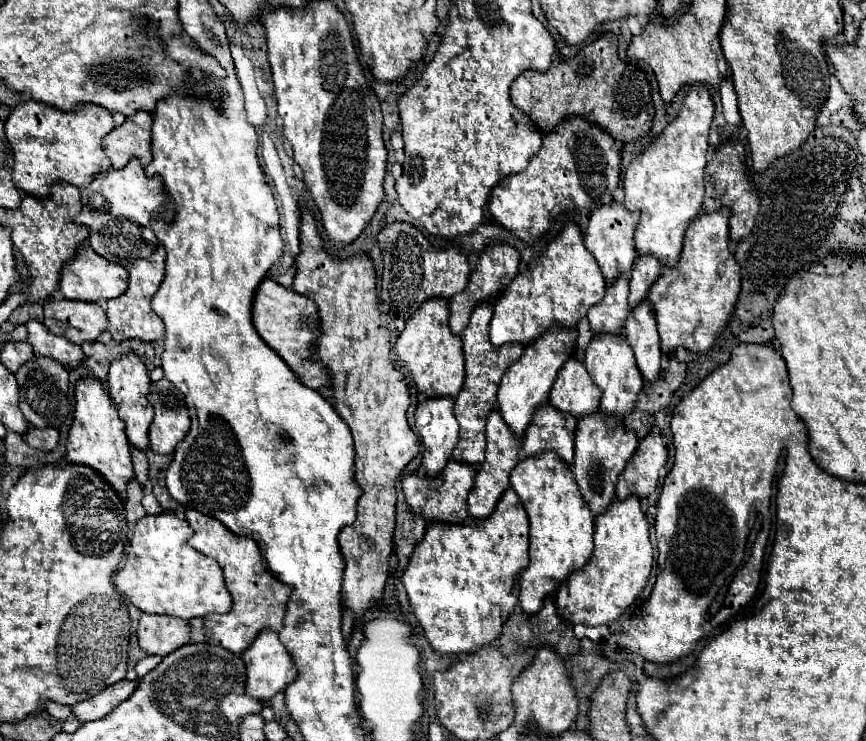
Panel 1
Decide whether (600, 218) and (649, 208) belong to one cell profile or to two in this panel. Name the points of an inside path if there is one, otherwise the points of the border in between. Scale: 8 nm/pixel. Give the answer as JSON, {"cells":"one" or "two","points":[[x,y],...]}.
{"cells":"two","points":[[624,205],[625,207],[627,207],[628,210],[639,213],[638,227],[636,228],[636,233],[634,236],[635,249],[638,256]]}

